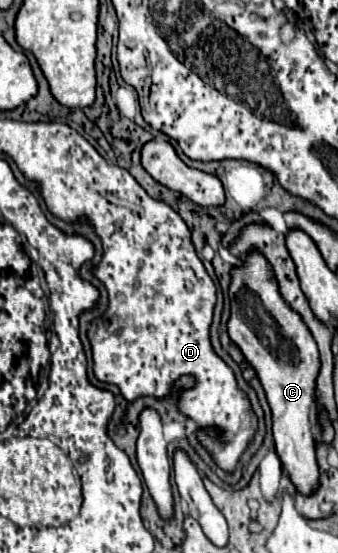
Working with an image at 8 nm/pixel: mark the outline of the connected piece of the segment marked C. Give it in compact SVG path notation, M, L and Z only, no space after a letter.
M258 252L242 256L242 266L232 270L230 300L232 314L228 320L228 334L242 350L248 364L256 370L264 386L272 408L276 454L296 490L304 496L312 496L320 484L316 446L310 428L310 412L316 396L314 386L320 372L320 354L314 338L298 312L282 300L278 284L274 276L270 276L270 268L266 268L266 260L262 260Z

